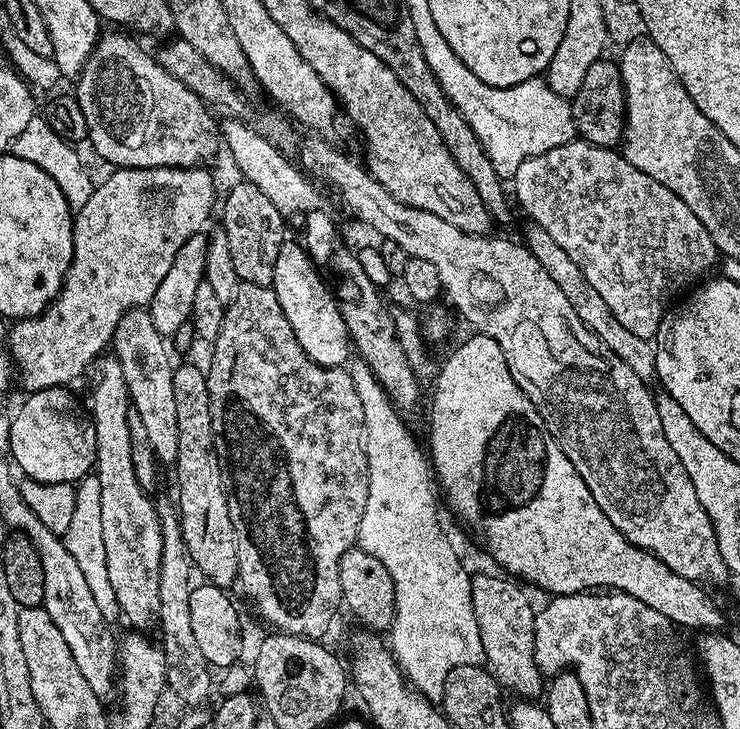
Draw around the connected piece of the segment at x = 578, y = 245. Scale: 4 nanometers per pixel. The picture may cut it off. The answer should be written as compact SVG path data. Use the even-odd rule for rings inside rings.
M583 138L574 139L522 162L514 183L516 200L536 219L533 220L535 227L546 230L546 234L574 258L582 274L586 274L586 282L598 290L614 318L618 318L630 334L638 334L643 340L651 341L661 331L664 307L671 302L672 295L718 259L710 234L690 206L666 186L628 164L619 151L611 148L599 148Z

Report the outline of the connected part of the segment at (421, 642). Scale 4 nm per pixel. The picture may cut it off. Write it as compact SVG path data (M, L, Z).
M361 358L356 362L350 371L358 398L362 398L364 449L368 459L368 497L358 546L366 554L374 554L390 570L394 582L396 613L390 629L391 653L408 684L426 699L440 702L444 699L446 674L454 666L485 663L482 634L472 605L472 576L464 569L440 525L425 449L423 452L416 445L415 434L400 417L401 409L392 403L368 363Z

